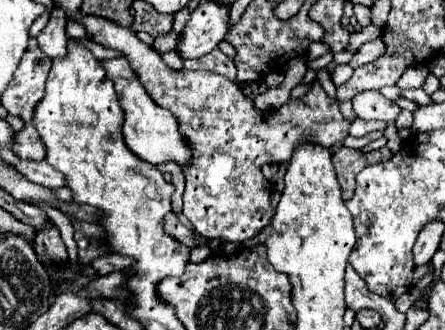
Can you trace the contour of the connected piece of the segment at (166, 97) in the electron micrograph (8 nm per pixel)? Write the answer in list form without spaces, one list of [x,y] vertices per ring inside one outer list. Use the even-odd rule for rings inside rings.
[[[95,16],[83,18],[81,22],[97,44],[123,52],[151,98],[177,116],[181,134],[187,136],[193,150],[193,164],[183,170],[183,214],[207,240],[223,238],[227,242],[243,242],[255,238],[271,224],[275,214],[271,206],[273,184],[261,174],[263,164],[287,162],[303,142],[317,142],[319,146],[331,148],[335,142],[347,138],[351,120],[341,116],[337,102],[325,94],[317,80],[305,96],[293,98],[293,106],[289,102],[273,114],[257,114],[253,100],[243,96],[239,86],[225,76],[209,70],[173,72],[135,32]]]

